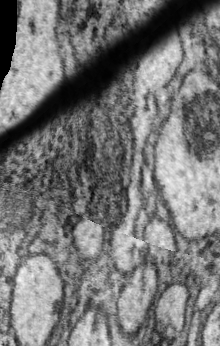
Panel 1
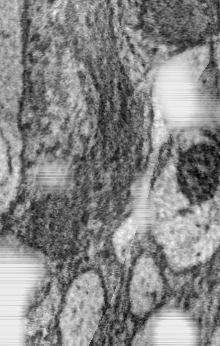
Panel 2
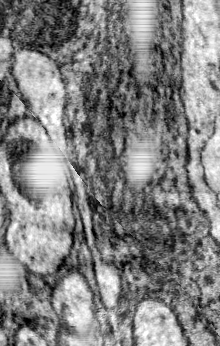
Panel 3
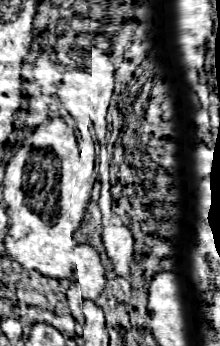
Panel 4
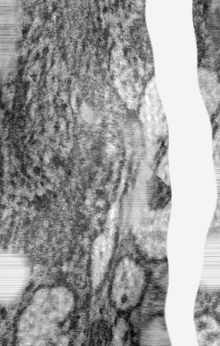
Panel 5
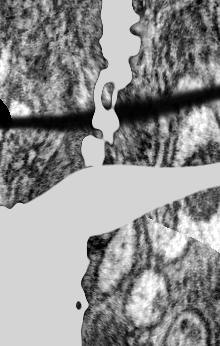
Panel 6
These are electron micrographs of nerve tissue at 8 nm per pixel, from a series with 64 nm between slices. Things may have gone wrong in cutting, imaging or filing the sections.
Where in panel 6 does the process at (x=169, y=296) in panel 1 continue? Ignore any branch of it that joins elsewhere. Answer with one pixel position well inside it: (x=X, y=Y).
(x=185, y=340)

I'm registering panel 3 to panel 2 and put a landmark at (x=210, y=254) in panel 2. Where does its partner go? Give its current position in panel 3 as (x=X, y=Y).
(x=17, y=249)

